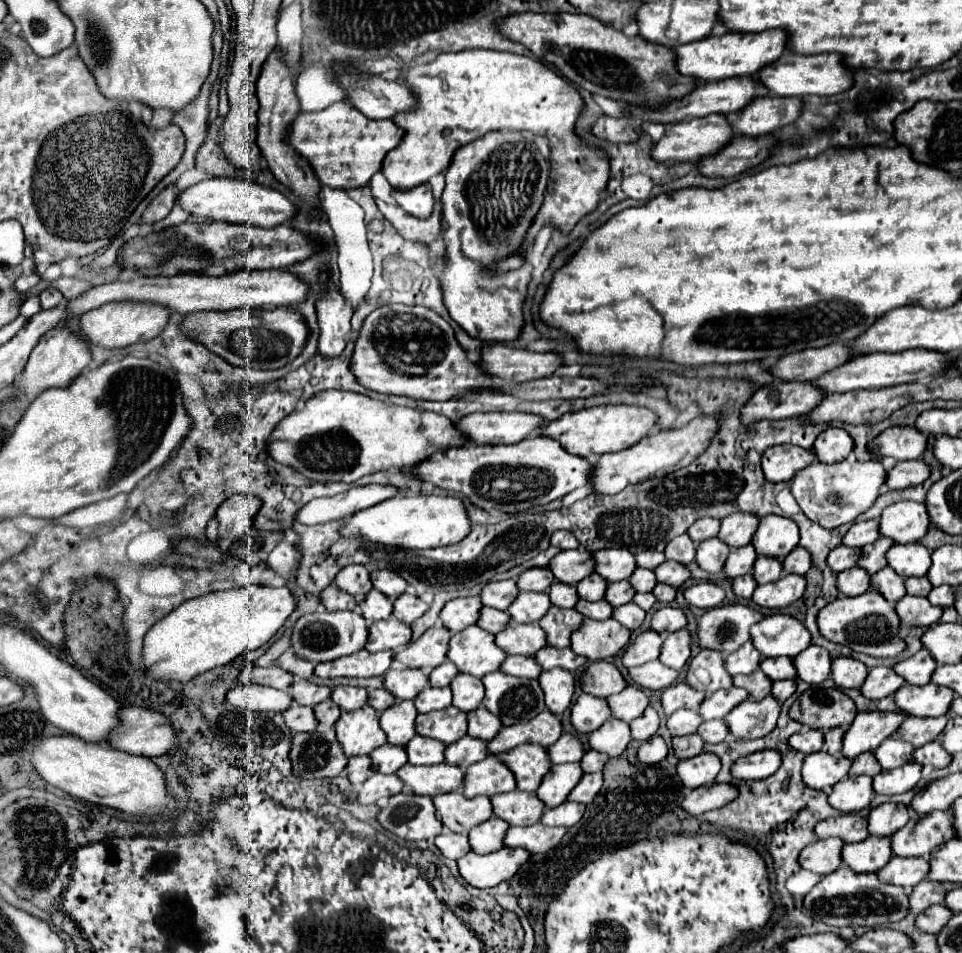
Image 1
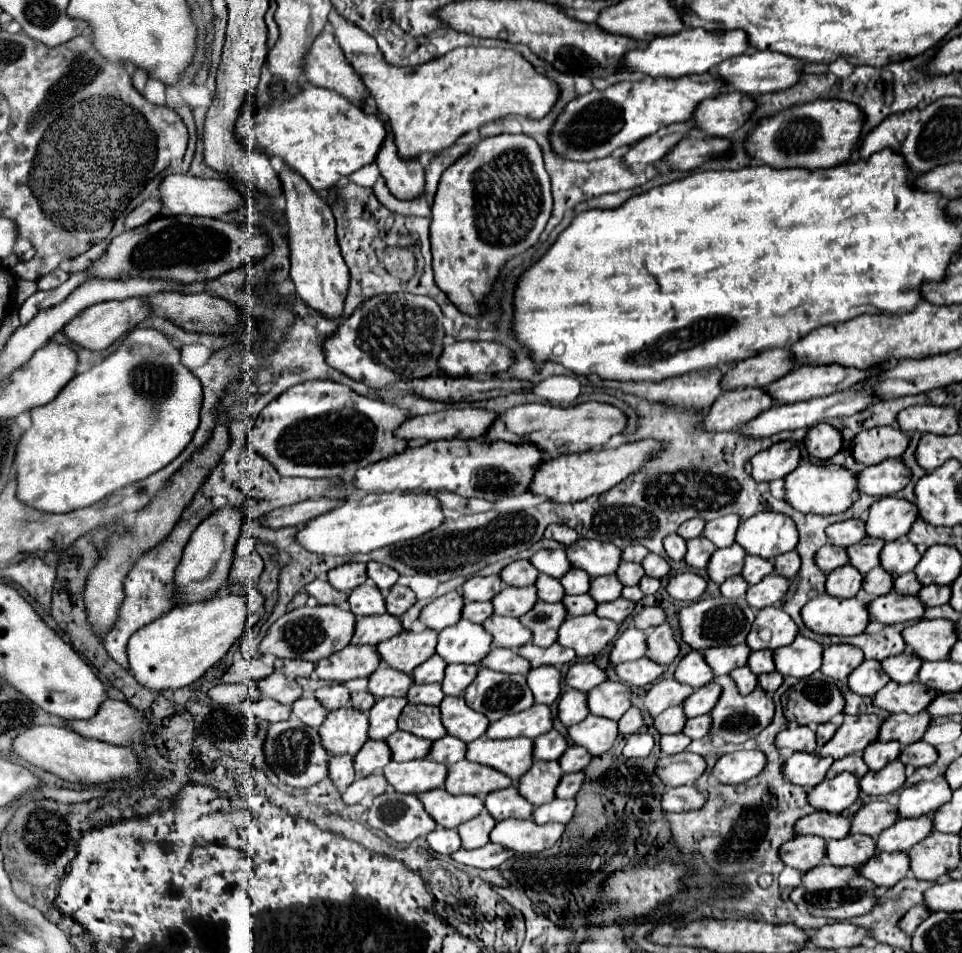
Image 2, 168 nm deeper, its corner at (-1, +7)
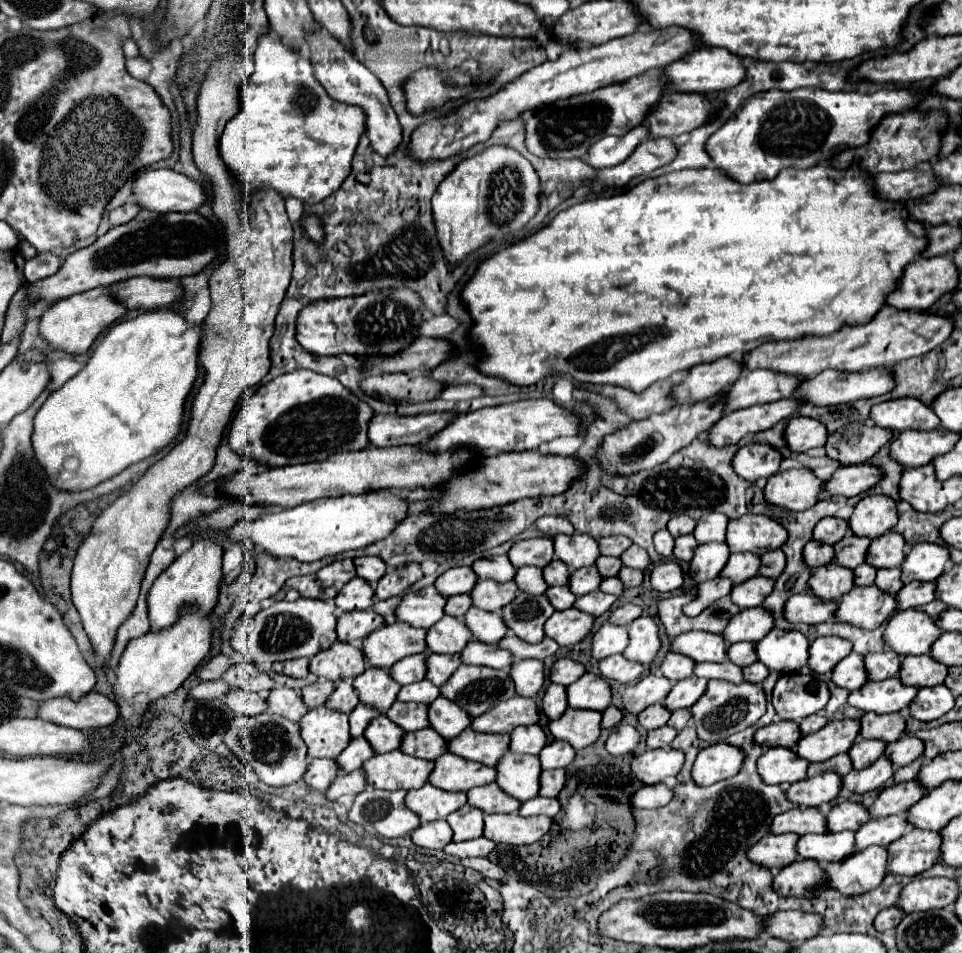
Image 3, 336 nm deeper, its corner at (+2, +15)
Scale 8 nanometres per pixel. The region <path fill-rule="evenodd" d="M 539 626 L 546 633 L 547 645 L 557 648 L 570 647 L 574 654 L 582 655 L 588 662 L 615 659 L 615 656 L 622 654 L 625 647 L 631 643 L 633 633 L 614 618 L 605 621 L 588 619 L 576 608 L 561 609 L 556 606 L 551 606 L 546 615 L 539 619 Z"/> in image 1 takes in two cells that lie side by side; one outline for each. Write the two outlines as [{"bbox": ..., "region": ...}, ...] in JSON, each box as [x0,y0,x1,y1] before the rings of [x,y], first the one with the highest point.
[{"bbox":[539,606,584,648],"region":[[[551,606],[546,615],[539,619],[539,626],[547,636],[547,645],[557,648],[570,647],[570,636],[580,628],[584,618],[576,608],[561,609]]]},{"bbox":[570,618,632,662],"region":[[[584,618],[580,628],[570,636],[570,649],[588,662],[615,659],[631,643],[632,633],[614,618],[605,621]]]}]

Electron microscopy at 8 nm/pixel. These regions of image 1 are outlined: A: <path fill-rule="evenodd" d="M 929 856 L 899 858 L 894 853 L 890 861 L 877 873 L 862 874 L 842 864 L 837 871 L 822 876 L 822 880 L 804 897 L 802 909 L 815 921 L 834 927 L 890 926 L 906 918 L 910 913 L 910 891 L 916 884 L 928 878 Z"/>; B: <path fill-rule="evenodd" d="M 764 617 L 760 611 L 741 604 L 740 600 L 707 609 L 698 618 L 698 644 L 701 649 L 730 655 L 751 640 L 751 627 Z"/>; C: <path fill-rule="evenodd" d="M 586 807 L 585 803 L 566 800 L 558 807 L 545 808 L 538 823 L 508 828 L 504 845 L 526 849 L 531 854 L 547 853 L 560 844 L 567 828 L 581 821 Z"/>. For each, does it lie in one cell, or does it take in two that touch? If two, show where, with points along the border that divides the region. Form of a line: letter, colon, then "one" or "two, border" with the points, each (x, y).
A: two, border (877, 873), (877, 876), (883, 882), (898, 884), (909, 891)
B: one
C: two, border (538, 822), (547, 825), (560, 825), (566, 828)

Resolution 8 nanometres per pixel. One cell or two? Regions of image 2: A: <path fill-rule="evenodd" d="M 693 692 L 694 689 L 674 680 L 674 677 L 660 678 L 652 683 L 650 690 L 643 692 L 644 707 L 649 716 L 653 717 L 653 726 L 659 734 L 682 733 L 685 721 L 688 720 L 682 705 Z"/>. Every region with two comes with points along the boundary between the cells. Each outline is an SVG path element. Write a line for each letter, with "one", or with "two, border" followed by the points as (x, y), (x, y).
A: two, border (681, 705), (666, 707), (653, 717)

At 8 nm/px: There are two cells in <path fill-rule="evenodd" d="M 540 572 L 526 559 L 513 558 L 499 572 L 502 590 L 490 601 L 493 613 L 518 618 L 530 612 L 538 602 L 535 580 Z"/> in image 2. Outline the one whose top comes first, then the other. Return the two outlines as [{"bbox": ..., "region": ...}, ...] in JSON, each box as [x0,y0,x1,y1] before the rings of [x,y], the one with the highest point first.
[{"bbox":[498,558,539,587],"region":[[[513,558],[507,561],[498,576],[504,587],[525,587],[535,585],[539,574],[527,559]]]},{"bbox":[490,585,538,618],"region":[[[535,585],[525,587],[502,587],[490,601],[493,613],[500,616],[513,616],[518,618],[530,612],[538,602]]]}]

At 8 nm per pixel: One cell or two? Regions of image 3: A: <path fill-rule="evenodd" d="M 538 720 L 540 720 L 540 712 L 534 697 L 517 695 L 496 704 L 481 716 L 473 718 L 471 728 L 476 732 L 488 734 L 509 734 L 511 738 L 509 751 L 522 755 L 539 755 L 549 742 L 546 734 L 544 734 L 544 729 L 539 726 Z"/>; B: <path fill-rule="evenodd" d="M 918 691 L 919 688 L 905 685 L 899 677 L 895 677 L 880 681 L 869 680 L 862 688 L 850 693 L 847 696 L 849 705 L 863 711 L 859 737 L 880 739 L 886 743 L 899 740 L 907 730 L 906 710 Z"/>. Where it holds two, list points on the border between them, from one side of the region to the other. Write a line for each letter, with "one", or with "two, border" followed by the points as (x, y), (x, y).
A: two, border (537, 724), (521, 724), (508, 733)
B: two, border (905, 712), (892, 711), (888, 714), (878, 714), (868, 711), (863, 713)

